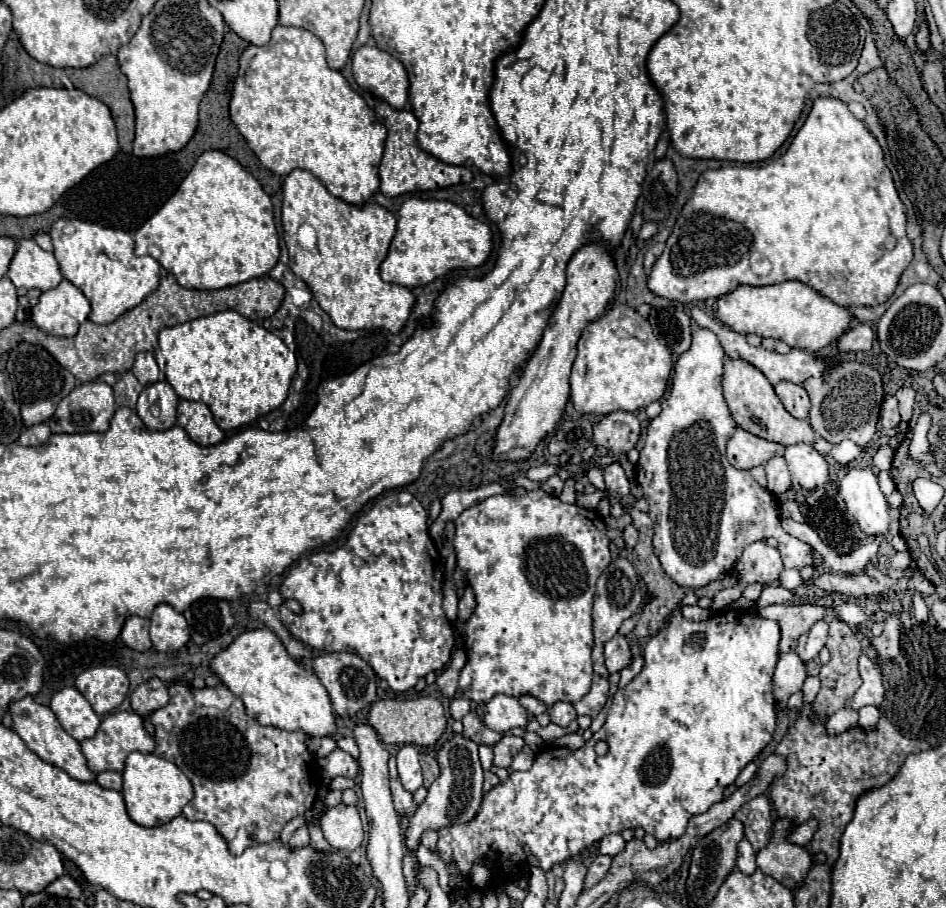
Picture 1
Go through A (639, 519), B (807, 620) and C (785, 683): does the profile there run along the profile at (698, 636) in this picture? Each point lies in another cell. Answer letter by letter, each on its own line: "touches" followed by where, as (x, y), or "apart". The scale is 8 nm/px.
A: touches (662, 626)
B: touches (778, 627)
C: touches (772, 682)

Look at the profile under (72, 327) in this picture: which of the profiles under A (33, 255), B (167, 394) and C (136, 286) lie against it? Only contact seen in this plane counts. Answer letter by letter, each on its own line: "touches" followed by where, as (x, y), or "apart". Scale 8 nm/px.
A: touches (53, 288)
B: apart
C: touches (83, 294)

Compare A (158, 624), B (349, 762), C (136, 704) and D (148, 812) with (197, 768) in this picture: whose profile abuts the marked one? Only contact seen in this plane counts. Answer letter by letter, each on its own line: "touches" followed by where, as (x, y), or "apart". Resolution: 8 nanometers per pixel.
A: apart
B: touches (318, 768)
C: touches (162, 706)
D: touches (183, 774)

